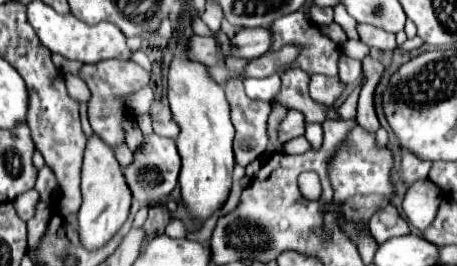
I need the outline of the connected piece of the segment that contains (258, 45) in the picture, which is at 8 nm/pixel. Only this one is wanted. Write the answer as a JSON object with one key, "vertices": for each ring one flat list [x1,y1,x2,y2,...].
{"vertices":[[265,27,241,29,235,33,235,37,231,41,237,47,237,55,241,55,245,59,261,57,263,53,267,53,271,49,271,43,273,43,271,31,267,31]]}

